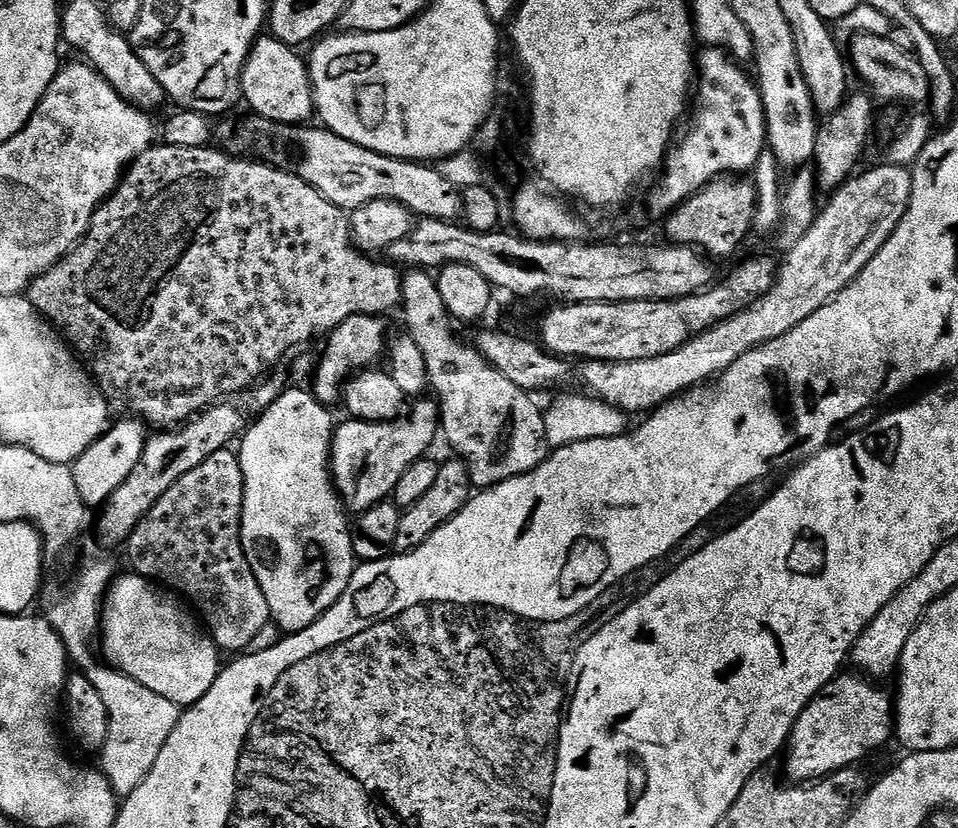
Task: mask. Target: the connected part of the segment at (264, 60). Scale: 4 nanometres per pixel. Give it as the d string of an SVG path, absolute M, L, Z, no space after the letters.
M270 34L261 35L253 44L250 54L244 63L244 69L240 75L240 91L243 103L253 108L255 115L262 120L270 120L274 124L285 126L304 126L313 119L314 105L312 102L312 80L308 76L308 65L305 57L297 49L278 42Z

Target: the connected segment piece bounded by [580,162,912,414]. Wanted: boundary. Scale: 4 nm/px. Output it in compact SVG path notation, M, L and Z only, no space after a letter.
M881 162L877 168L872 168L869 172L861 171L859 174L853 175L839 188L831 193L832 196L828 200L828 205L821 207L816 214L816 221L814 226L810 226L810 230L806 230L806 238L802 238L802 242L798 242L798 246L794 246L787 252L786 260L788 264L781 263L776 273L776 285L774 285L765 296L758 301L757 304L752 305L744 312L740 312L737 316L732 316L729 320L723 320L720 324L715 324L712 328L708 328L705 332L698 333L697 336L692 337L678 350L674 350L670 354L662 354L658 358L646 358L645 360L635 360L634 362L622 362L615 364L609 360L590 360L583 365L584 368L580 372L580 376L584 379L584 384L591 395L596 396L600 400L610 402L610 406L621 408L623 412L635 414L635 412L644 412L640 414L648 414L660 407L666 400L671 400L673 396L679 396L681 392L687 392L689 388L695 388L703 385L705 382L711 381L717 374L725 372L730 366L734 366L734 362L738 362L738 358L742 358L742 354L746 354L752 348L759 348L766 346L776 338L782 338L787 332L797 331L804 323L811 318L815 312L823 313L827 309L828 303L831 300L837 299L847 288L850 282L854 282L854 278L858 278L858 274L862 274L862 270L874 258L874 254L878 254L878 250L882 250L882 246L886 242L886 238L890 238L890 234L894 234L894 230L898 226L898 222L902 222L902 218L908 213L908 203L910 202L910 194L912 193L912 174L911 171L903 164L890 164Z

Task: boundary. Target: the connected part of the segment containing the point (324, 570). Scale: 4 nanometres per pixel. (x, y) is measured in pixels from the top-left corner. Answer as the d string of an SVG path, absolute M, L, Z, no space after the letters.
M296 388L285 389L266 409L263 409L260 418L249 425L248 431L244 433L238 444L239 465L242 466L244 494L243 494L243 516L242 526L240 527L240 537L243 540L243 552L246 554L247 561L250 562L258 584L262 586L266 595L267 605L270 606L273 623L279 625L281 631L286 634L301 632L306 626L312 625L321 614L332 608L338 598L345 593L346 586L352 581L352 576L356 569L356 559L353 554L352 535L350 518L347 509L344 507L343 500L340 499L339 492L336 491L335 481L331 473L331 452L332 440L335 436L336 422L333 422L329 412L329 407L320 402L319 399L307 389Z

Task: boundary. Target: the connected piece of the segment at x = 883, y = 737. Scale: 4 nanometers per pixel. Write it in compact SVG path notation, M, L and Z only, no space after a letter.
M837 675L804 707L792 728L783 757L789 781L815 782L831 777L833 772L859 765L867 752L876 752L893 739L894 700L890 692L863 675L844 675Z

